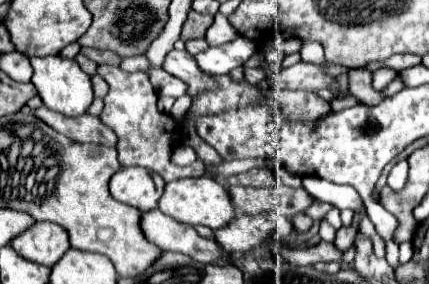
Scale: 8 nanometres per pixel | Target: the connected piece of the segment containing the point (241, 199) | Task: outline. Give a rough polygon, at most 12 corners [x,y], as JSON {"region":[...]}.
{"region":[[228,187],[246,215],[280,211],[288,219],[314,203],[306,189]]}

